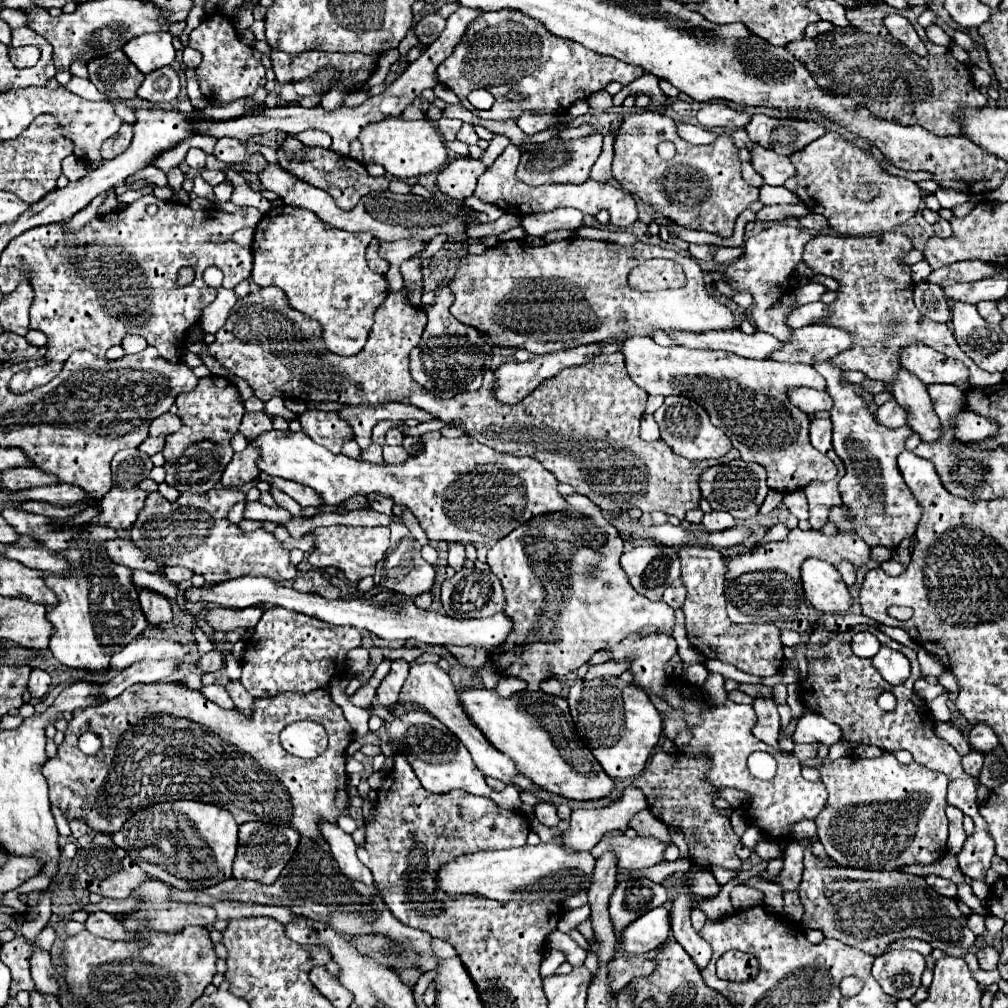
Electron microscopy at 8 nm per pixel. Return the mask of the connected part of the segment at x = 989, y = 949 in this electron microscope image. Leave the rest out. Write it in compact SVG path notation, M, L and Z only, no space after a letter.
M985 944L981 950L977 950L977 960L979 960L979 966L983 970L995 970L997 968L997 962L999 962L999 950L991 944Z

